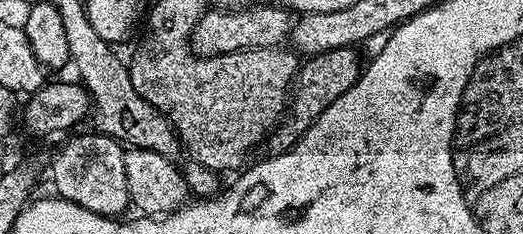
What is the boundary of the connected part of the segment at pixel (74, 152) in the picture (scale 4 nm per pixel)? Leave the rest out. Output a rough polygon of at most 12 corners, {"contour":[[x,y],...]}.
{"contour":[[73,135],[55,192],[97,215],[131,206],[123,144]]}

